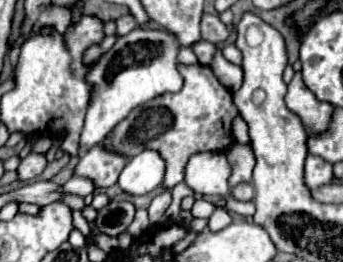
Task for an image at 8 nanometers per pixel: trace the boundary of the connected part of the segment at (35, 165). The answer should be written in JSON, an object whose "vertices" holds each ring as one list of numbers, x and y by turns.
{"vertices":[[30,153,28,157,22,159,22,163,18,167,18,177,24,181,34,179,46,169,46,165,48,165,48,161,46,161,44,153]]}

